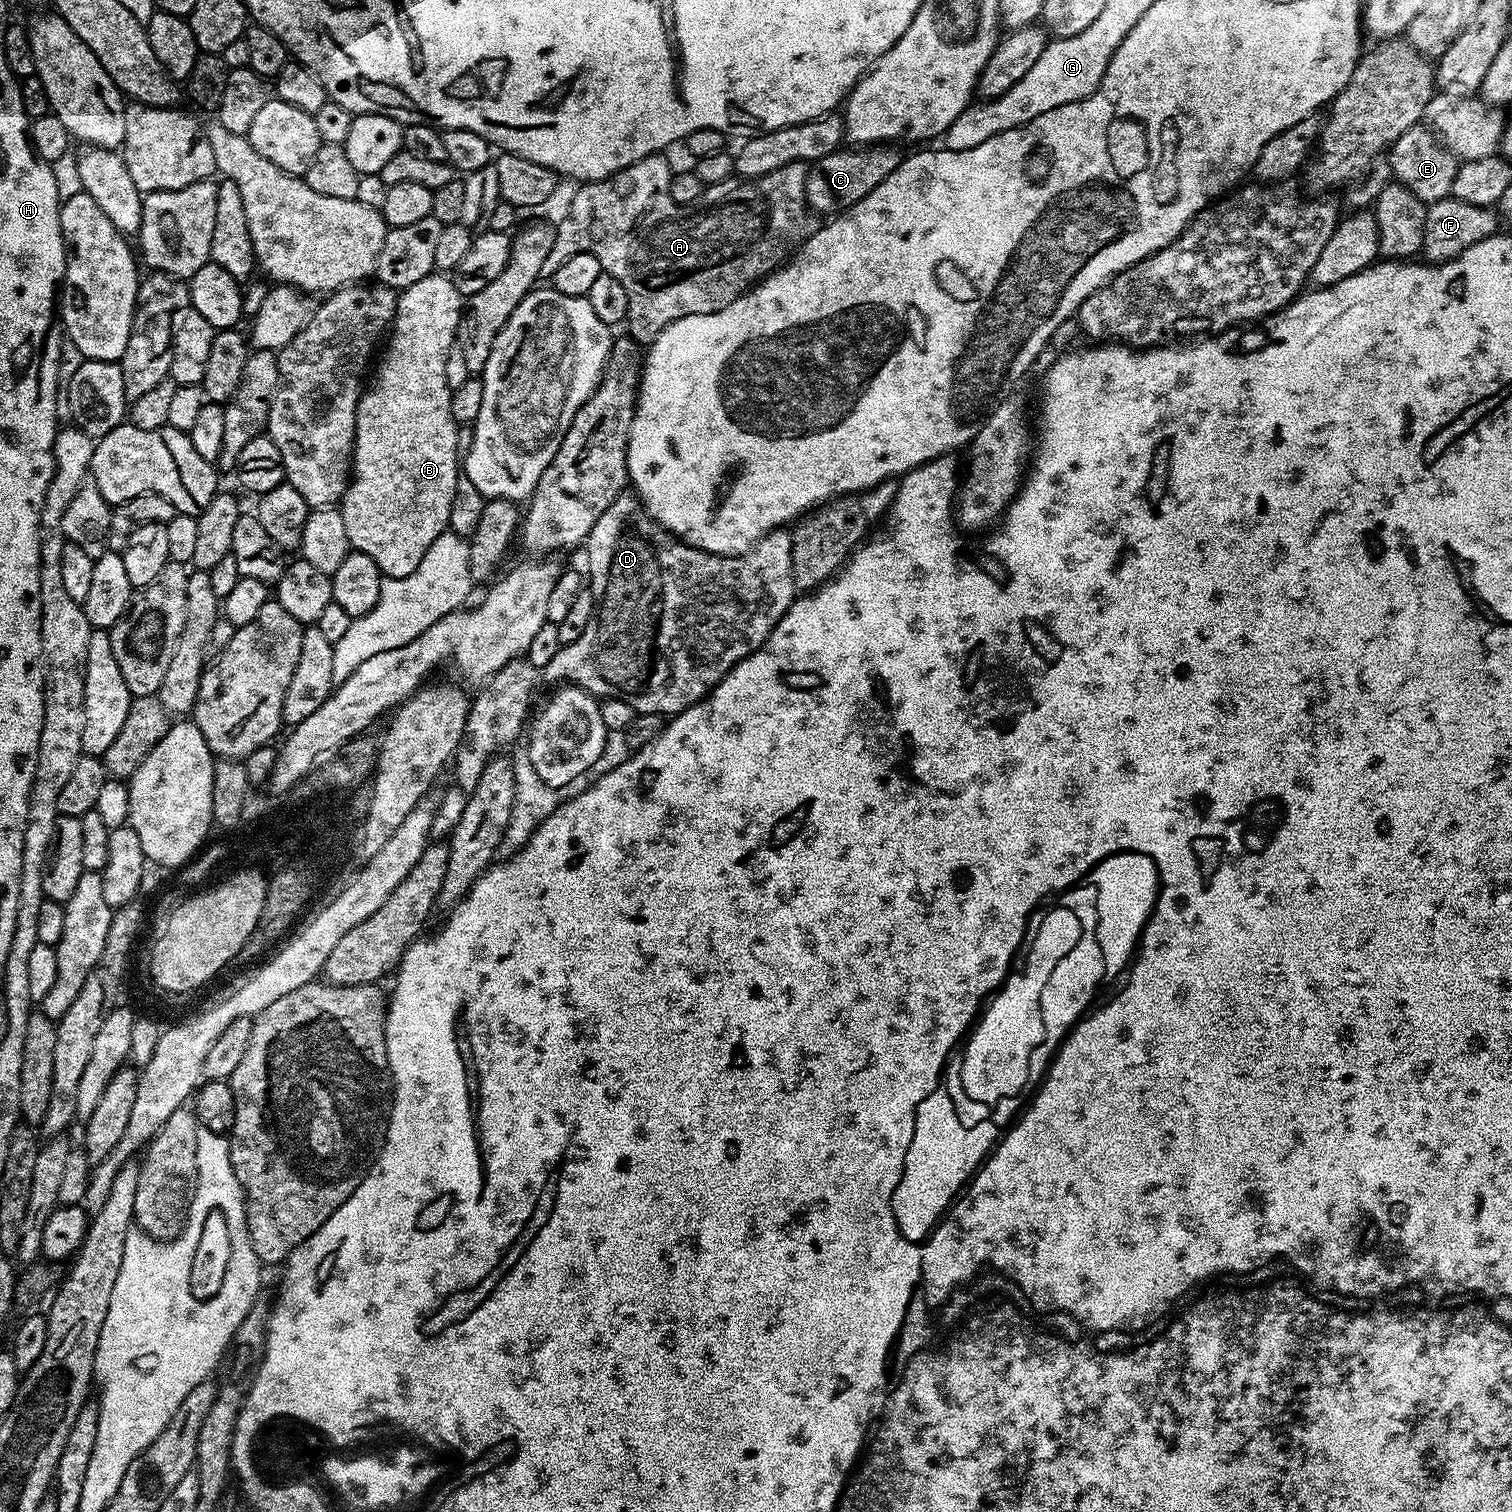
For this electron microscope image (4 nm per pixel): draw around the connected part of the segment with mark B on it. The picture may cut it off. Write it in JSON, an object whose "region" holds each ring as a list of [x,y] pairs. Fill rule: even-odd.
{"region":[[[433,274],[426,278],[418,278],[414,286],[403,289],[396,297],[396,315],[392,317],[390,325],[390,335],[387,337],[388,349],[384,352],[384,357],[375,365],[376,381],[361,395],[356,411],[356,444],[352,447],[351,456],[351,476],[348,482],[348,489],[342,495],[338,507],[342,514],[342,522],[346,525],[346,538],[350,538],[352,548],[362,554],[370,554],[374,562],[380,568],[385,577],[406,578],[406,574],[414,574],[418,570],[418,562],[430,550],[430,542],[438,538],[448,528],[448,519],[450,518],[450,502],[454,502],[456,493],[456,477],[458,475],[458,452],[456,456],[456,431],[458,425],[456,419],[452,417],[452,393],[453,389],[448,387],[444,371],[446,370],[446,358],[454,346],[456,331],[460,325],[460,313],[464,310],[465,301],[460,295],[460,291],[454,286],[451,275]],[[388,372],[417,372],[420,376],[412,376],[408,380],[408,401],[404,404],[404,409],[400,412],[400,417],[391,416],[388,413]]]}

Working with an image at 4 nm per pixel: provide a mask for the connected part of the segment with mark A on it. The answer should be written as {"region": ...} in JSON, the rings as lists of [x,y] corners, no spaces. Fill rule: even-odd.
{"region":[[[660,154],[647,156],[638,162],[634,162],[630,167],[615,172],[613,176],[607,176],[605,180],[590,180],[581,183],[577,187],[580,189],[573,194],[572,201],[568,204],[568,217],[556,228],[556,237],[554,238],[554,246],[550,250],[550,258],[546,258],[546,262],[542,262],[542,277],[550,278],[556,273],[558,266],[562,266],[562,262],[566,262],[566,258],[574,258],[574,254],[579,252],[594,254],[594,258],[598,258],[601,269],[614,278],[618,278],[618,282],[622,282],[622,286],[626,286],[626,298],[628,299],[626,328],[632,339],[639,340],[641,345],[644,346],[651,345],[656,335],[666,326],[673,324],[678,318],[693,316],[694,314],[720,312],[726,306],[730,306],[730,302],[734,302],[740,296],[743,296],[757,281],[767,276],[769,272],[781,267],[782,261],[791,257],[804,241],[810,239],[816,233],[818,227],[817,213],[808,207],[808,199],[806,198],[806,178],[809,170],[807,164],[787,164],[778,170],[770,170],[770,174],[751,178],[733,178],[717,184],[709,184],[705,187],[704,193],[693,204],[679,204],[674,202],[674,198],[670,198],[670,182],[674,175],[674,168],[671,168],[663,160],[664,158]]]}

